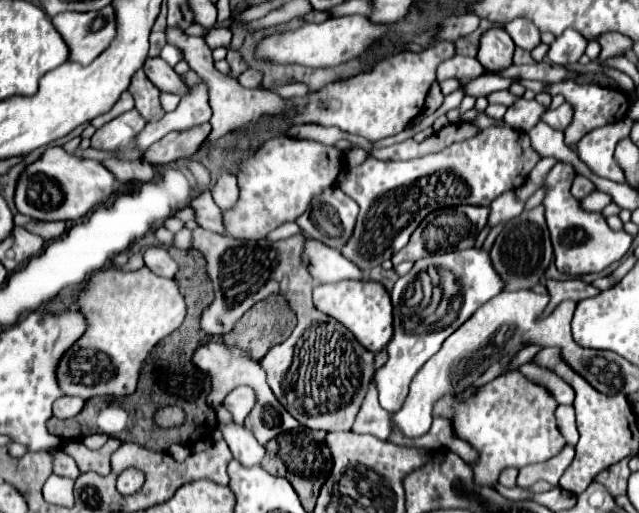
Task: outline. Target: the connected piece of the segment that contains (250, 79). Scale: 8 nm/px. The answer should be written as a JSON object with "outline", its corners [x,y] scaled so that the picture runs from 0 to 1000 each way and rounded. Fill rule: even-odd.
{"outline":[[[383,135],[374,150],[374,162],[380,162],[383,170],[402,170],[408,162],[408,142],[399,135]]]}

